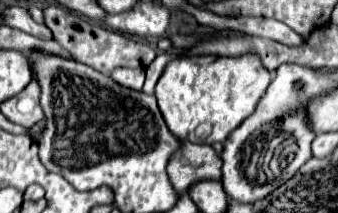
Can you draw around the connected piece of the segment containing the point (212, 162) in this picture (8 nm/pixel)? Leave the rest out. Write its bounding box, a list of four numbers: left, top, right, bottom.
[167,141,221,195]

